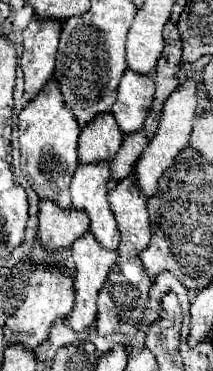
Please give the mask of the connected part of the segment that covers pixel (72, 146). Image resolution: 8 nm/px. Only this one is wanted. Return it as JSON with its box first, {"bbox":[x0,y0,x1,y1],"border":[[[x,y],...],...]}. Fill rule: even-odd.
{"bbox":[18,81,80,209],"border":[[[48,81],[44,89],[28,101],[28,105],[18,115],[18,139],[20,139],[20,153],[22,153],[22,173],[28,185],[38,193],[40,199],[50,199],[60,205],[60,209],[72,209],[68,185],[72,173],[78,167],[78,135],[80,127],[66,107],[56,81]]]}

